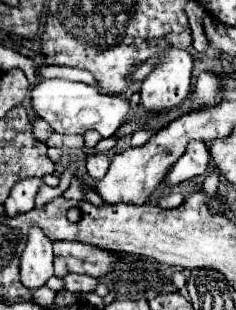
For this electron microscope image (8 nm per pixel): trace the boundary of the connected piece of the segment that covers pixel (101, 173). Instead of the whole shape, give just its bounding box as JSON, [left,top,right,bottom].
[86,156,110,180]

